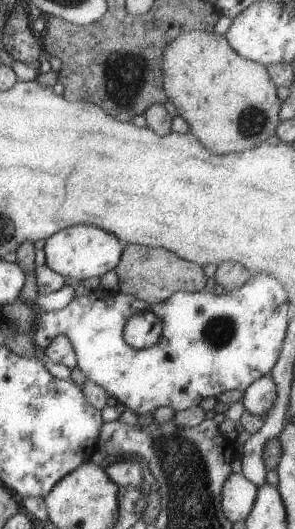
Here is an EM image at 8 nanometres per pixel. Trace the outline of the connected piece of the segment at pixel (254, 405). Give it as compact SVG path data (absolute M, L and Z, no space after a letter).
M270 374L260 376L244 390L242 405L249 414L255 416L266 416L268 410L273 406L276 397L276 386Z

